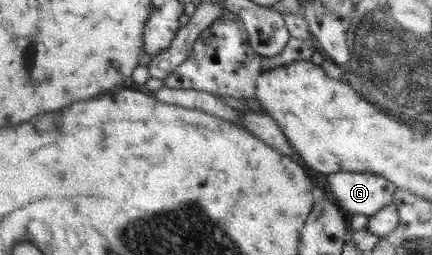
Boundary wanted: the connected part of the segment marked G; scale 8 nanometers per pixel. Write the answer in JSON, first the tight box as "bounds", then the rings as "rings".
{"bounds":[326,172,396,217],"rings":[[[334,172],[326,174],[332,195],[348,215],[369,217],[392,203],[396,186],[382,176],[364,172]]]}

